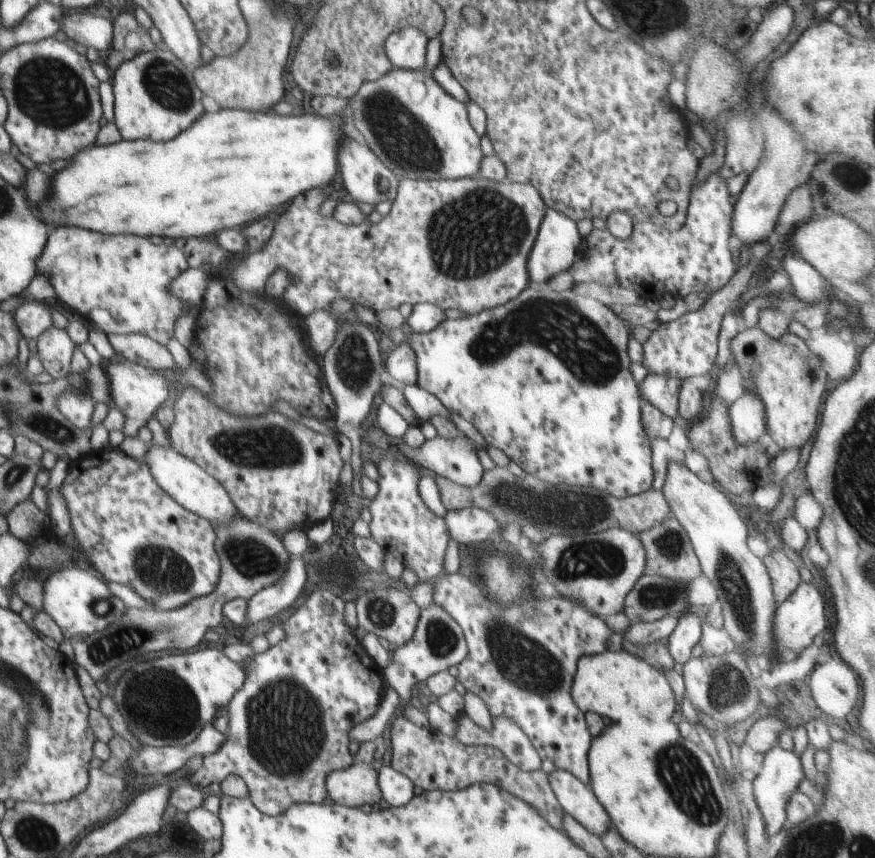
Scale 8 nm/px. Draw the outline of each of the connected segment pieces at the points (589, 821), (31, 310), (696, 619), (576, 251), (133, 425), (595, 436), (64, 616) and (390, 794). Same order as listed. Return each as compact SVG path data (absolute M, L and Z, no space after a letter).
M554 769L548 776L564 813L570 814L586 830L598 836L610 828L609 814L589 785L580 782L571 772L564 769Z
M24 303L16 309L15 314L16 322L28 341L36 340L42 332L53 326L50 312L44 303Z
M698 610L685 612L678 618L667 646L676 663L684 664L691 659L692 648L700 642L703 623L702 613Z
M546 208L527 260L529 284L547 282L557 274L567 272L574 264L576 257L580 255L582 239L577 222L574 222L568 215L562 214L561 211Z
M112 359L113 364L108 368L108 378L110 382L110 394L113 396L115 408L122 411L125 416L123 425L123 433L125 438L138 434L140 428L146 426L146 422L150 420L150 416L156 412L156 408L168 400L168 386L166 386L166 378L164 373L153 371L149 367L140 366L135 362L122 359L120 364L118 360Z
M525 287L525 289L506 304L484 309L481 313L467 315L456 320L446 319L429 333L414 333L408 341L417 356L417 385L440 399L440 402L451 413L456 413L472 423L489 446L500 448L512 462L521 466L524 474L538 480L558 485L566 483L579 488L596 488L616 498L626 498L651 489L653 485L653 460L651 459L650 438L646 434L641 421L641 394L632 373L630 373L630 357L627 344L630 340L631 328L610 308L575 291L555 290Z
M68 566L52 570L47 575L46 581L41 582L43 611L60 627L66 638L100 632L125 615L127 606L108 590L106 581L98 576L95 568Z
M377 765L379 787L390 807L406 806L414 798L415 784L405 774L394 770L392 765Z

